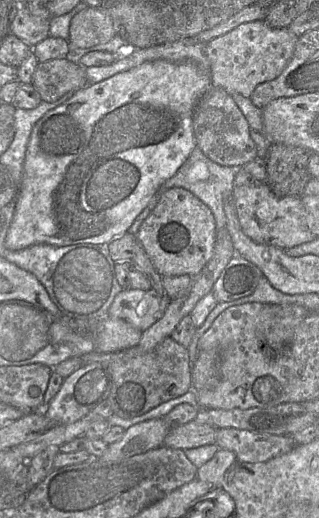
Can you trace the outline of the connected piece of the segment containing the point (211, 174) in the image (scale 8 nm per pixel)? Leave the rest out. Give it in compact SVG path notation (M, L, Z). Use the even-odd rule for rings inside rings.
M196 147L192 151L186 162L178 169L178 171L159 187L159 189L150 199L147 206L135 218L128 231L136 235L143 221L156 206L161 194L173 187L181 187L186 190L189 190L203 203L205 203L214 215L217 231L219 231L220 229L227 228L227 217L224 211L224 200L226 192L232 191L235 187L235 175L236 168L231 166L223 166L212 161L204 154L204 152L199 147Z

